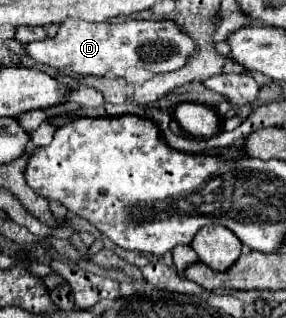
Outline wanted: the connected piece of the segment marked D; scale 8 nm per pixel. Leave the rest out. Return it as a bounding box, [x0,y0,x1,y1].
[24,20,196,78]

